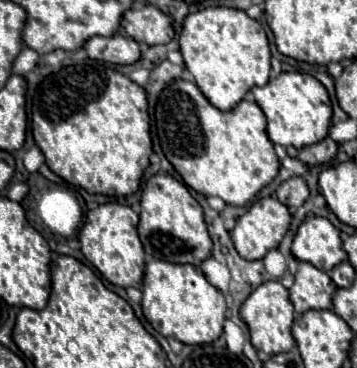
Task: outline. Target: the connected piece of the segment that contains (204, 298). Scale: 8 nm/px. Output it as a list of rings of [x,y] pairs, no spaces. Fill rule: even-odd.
[[[150,260],[144,272],[142,310],[154,330],[182,344],[208,344],[220,338],[226,320],[224,294],[214,288],[198,266]]]

